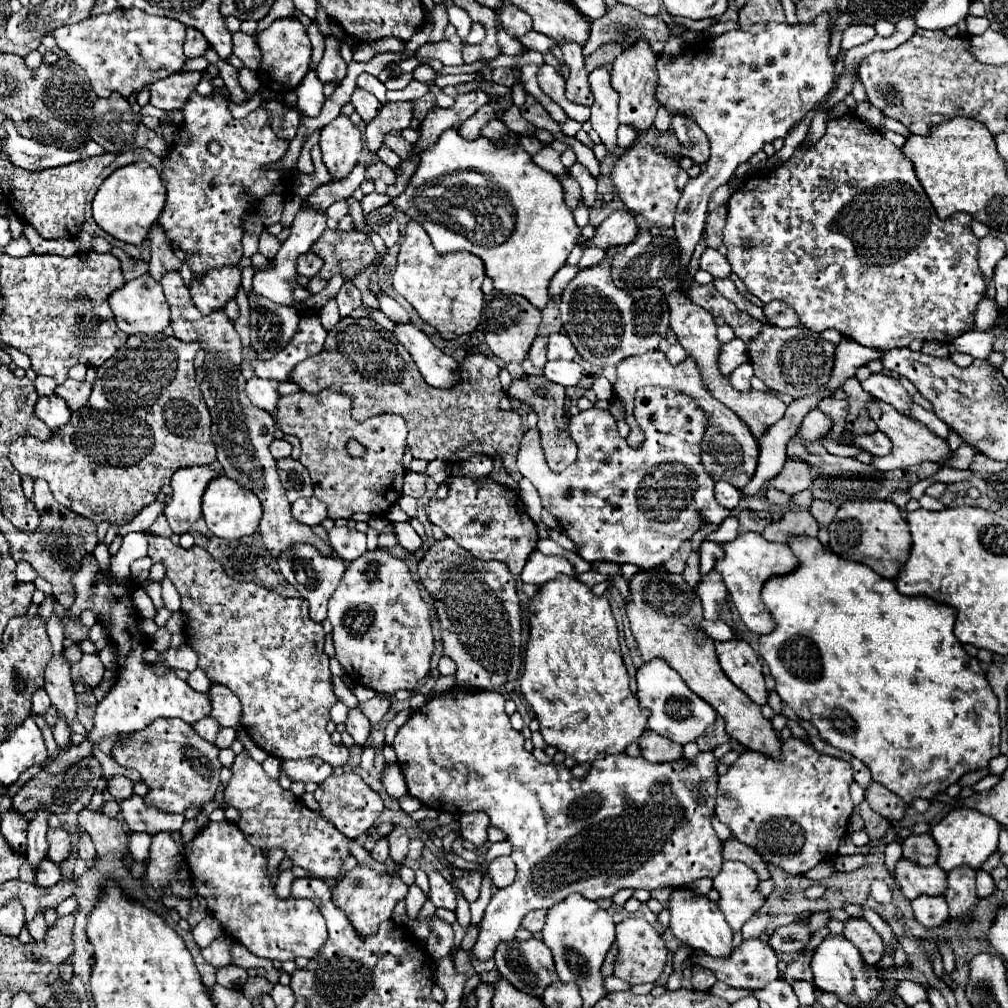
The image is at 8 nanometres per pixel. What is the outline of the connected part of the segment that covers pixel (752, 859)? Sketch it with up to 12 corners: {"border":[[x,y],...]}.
{"border":[[734,837],[722,843],[722,857],[746,863],[758,879],[770,879],[762,857]]}

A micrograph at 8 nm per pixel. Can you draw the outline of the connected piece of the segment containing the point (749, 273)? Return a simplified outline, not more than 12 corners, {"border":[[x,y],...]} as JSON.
{"border":[[854,115],[730,197],[762,303],[884,351],[974,327],[972,215]]}

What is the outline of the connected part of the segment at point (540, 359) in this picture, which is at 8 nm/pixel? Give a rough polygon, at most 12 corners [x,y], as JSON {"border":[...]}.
{"border":[[538,337],[528,353],[534,367],[546,363],[546,337]]}

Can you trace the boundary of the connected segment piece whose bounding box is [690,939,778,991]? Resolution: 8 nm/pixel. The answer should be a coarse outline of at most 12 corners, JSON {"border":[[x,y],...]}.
{"border":[[760,939],[728,957],[694,957],[718,981],[758,991],[778,979],[778,955]]}

